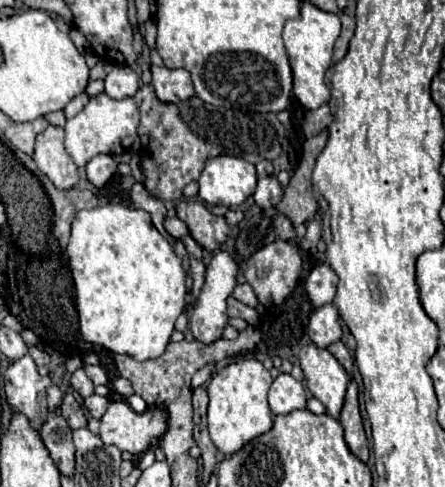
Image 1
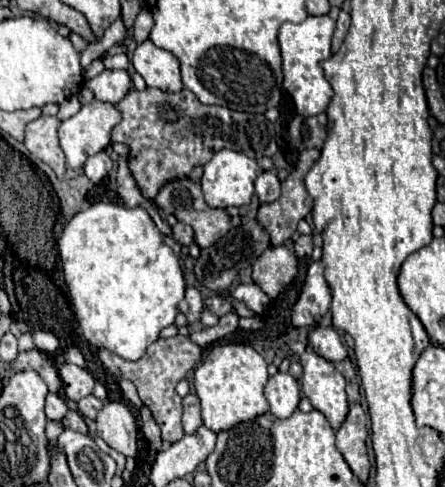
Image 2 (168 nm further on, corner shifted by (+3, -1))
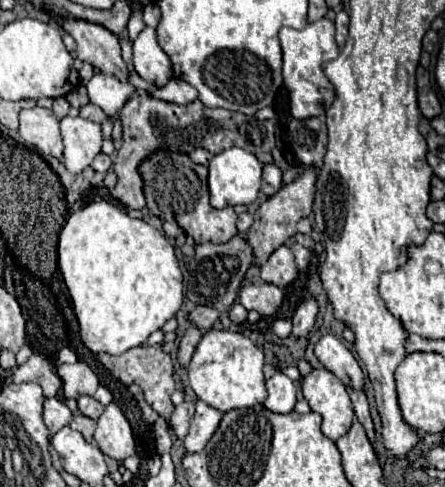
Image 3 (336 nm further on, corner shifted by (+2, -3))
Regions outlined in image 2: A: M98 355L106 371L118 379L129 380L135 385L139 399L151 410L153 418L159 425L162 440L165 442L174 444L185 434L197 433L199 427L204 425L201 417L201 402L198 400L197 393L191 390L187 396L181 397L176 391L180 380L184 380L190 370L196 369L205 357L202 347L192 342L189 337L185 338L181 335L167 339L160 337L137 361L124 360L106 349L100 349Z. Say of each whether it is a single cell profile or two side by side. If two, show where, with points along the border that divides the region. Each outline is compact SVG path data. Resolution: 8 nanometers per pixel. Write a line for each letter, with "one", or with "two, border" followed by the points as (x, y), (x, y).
A: two, border (182, 397), (181, 423), (185, 433)

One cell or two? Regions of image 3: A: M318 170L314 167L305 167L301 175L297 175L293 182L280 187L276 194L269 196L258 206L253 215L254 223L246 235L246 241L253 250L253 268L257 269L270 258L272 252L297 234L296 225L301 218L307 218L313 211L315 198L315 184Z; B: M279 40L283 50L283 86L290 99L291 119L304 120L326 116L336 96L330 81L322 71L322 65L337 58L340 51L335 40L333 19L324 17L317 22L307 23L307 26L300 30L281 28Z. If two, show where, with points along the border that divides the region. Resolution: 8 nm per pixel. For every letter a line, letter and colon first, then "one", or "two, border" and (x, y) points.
A: one
B: one

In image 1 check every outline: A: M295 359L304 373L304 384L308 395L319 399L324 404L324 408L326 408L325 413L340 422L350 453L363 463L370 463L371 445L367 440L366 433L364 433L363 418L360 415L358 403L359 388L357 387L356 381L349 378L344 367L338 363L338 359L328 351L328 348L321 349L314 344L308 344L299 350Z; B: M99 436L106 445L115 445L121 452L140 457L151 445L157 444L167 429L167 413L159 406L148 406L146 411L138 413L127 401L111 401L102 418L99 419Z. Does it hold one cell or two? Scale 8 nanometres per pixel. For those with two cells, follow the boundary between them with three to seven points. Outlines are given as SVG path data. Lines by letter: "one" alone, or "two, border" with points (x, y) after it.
A: two, border (350, 379), (344, 399), (338, 419)
B: one

